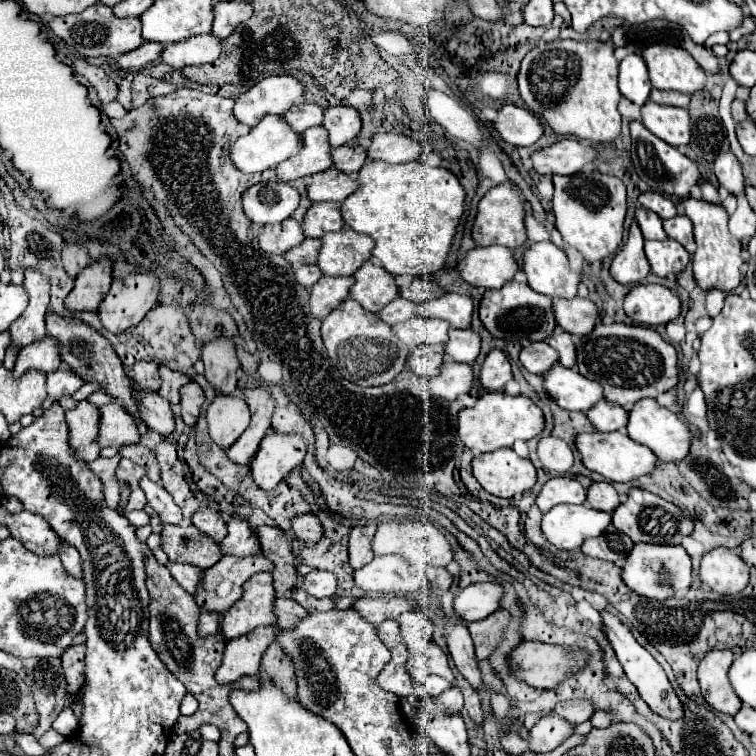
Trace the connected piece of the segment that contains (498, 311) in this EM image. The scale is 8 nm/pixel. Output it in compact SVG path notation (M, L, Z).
M516 279L506 281L500 289L488 289L480 301L480 321L496 339L510 341L544 341L556 327L552 299L540 295Z

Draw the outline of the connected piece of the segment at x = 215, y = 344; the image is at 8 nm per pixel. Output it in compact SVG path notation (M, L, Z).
M226 337L210 341L202 347L204 361L204 377L206 381L222 395L230 395L236 391L238 381L238 359L234 351L234 343Z

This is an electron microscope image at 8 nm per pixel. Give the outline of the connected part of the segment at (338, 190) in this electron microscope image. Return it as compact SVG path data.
M334 167L326 169L324 173L316 173L308 181L308 199L312 203L324 203L324 201L344 201L354 189L358 187L354 177L348 177L342 171L336 171Z

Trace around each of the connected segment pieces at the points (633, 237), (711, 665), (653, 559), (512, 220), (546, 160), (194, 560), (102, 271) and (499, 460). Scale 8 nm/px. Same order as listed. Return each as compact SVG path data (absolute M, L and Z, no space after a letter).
M632 223L630 227L628 241L614 255L614 261L610 265L610 275L622 285L640 283L650 275L650 265L644 255L644 239L636 223Z
M730 649L710 651L698 665L698 681L702 689L702 697L706 703L720 713L736 715L740 709L740 699L728 683L728 669L734 661L734 653Z
M636 543L634 549L626 557L626 565L622 567L620 577L626 583L626 587L632 589L634 593L646 599L666 601L690 587L692 563L682 545L662 545L660 547L660 545L650 545L650 543Z
M498 185L492 187L478 203L478 213L472 225L472 239L478 247L484 245L504 245L504 247L520 247L526 243L526 229L524 229L524 205L512 191L512 185Z
M562 139L550 147L530 155L532 167L538 175L574 175L596 157L590 143L576 139Z
M162 525L162 551L170 561L208 569L222 557L218 545L202 535L194 525Z
M102 259L88 265L78 277L74 289L66 297L66 309L70 313L96 311L112 283L112 261Z
M512 449L476 455L472 473L490 495L506 499L514 493L528 491L536 483L536 469L530 459L518 457Z

